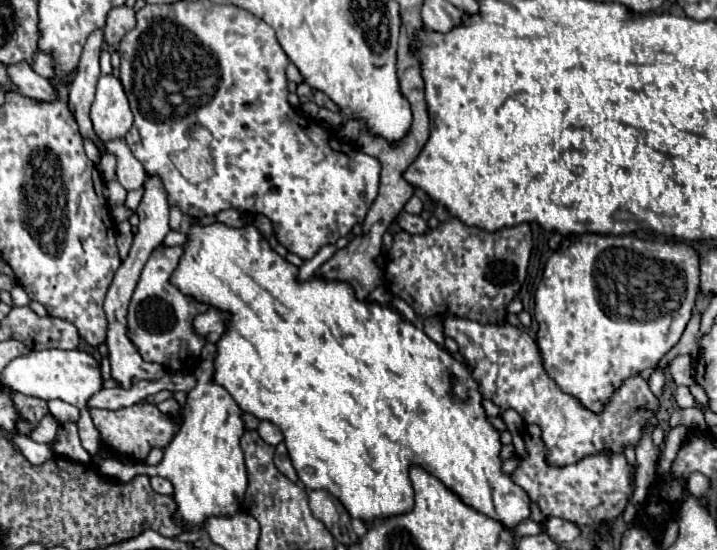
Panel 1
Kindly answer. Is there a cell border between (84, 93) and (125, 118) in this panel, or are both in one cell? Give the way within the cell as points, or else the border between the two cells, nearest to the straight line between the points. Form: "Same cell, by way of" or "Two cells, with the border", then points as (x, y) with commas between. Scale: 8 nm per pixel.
Two cells, with the border (100, 141), (100, 138), (95, 134), (95, 129), (93, 128), (93, 123), (91, 122), (90, 109), (95, 99), (96, 87), (99, 78), (102, 76)

